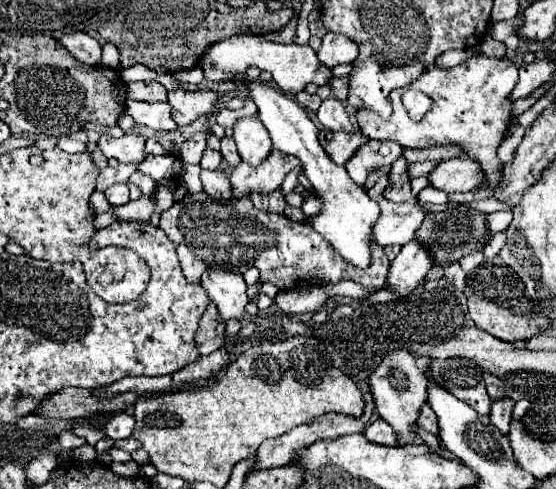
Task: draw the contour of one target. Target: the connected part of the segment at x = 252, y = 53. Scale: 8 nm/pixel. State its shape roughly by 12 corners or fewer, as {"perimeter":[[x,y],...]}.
{"perimeter":[[228,37],[204,55],[204,77],[270,71],[284,93],[328,85],[332,71],[308,45]]}

